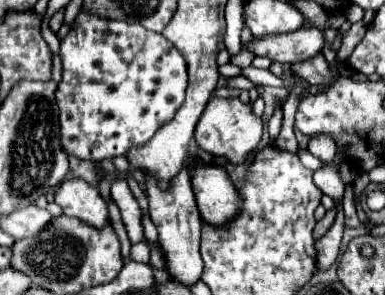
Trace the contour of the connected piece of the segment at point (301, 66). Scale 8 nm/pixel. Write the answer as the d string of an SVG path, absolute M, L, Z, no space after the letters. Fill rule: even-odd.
M317 53L313 59L307 59L307 61L301 61L301 63L293 63L291 73L303 77L311 85L325 85L325 83L331 81L329 63L325 61L323 53Z

